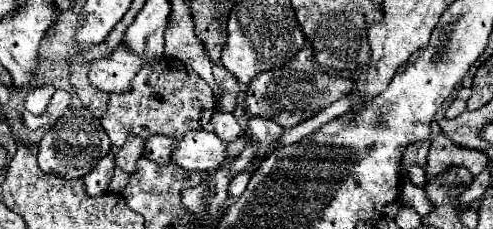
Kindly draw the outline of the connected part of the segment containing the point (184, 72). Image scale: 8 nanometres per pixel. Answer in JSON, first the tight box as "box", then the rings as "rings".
{"box":[101,59,215,147],"rings":[[[163,59],[159,65],[145,65],[139,69],[127,93],[115,93],[109,99],[107,115],[101,119],[105,133],[115,147],[121,147],[129,135],[151,137],[167,135],[179,139],[189,129],[201,129],[211,121],[215,99],[209,85],[187,65],[177,59]]]}

